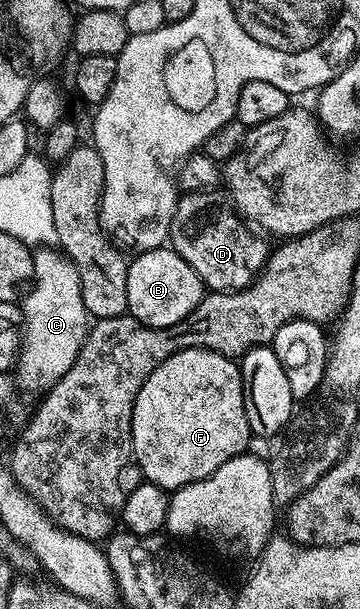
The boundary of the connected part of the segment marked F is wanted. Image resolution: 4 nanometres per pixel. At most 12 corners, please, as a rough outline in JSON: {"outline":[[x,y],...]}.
{"outline":[[175,352],[139,388],[133,458],[167,492],[244,454],[240,365]]}

